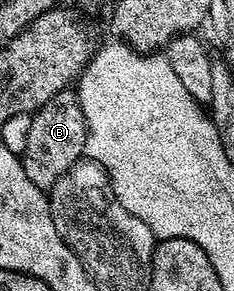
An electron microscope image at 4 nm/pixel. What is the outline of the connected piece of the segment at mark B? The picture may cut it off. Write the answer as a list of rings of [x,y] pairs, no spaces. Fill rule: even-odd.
[[[67,89],[56,93],[45,107],[33,112],[30,128],[26,131],[26,144],[20,147],[20,158],[28,181],[41,191],[49,192],[50,188],[72,169],[74,164],[83,158],[86,150],[86,118],[78,100],[78,92]]]

